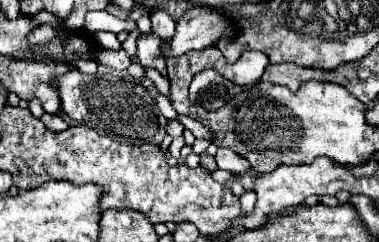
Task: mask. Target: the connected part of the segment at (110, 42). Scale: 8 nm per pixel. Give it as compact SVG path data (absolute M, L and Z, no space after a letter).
M102 31L96 33L96 42L106 49L120 50L123 49L122 43L112 32Z

